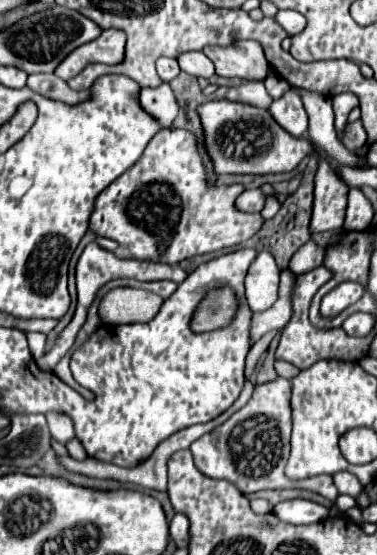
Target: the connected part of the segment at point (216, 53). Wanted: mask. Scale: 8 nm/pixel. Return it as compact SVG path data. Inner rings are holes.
M234 42L228 48L206 46L202 52L214 62L218 76L251 81L267 77L269 64L258 42Z

